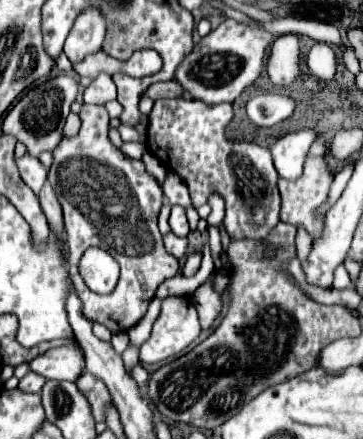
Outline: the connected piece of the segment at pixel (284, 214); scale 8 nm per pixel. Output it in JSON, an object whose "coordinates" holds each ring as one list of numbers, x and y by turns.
{"coordinates":[[313,156,305,162,303,176,297,180,279,180,279,192,281,192,281,222,289,222,293,226,303,226,311,238,319,238,323,232,325,220,317,218,317,208,327,202,329,198,329,186,333,184,333,174,327,168,327,162,323,156]]}

